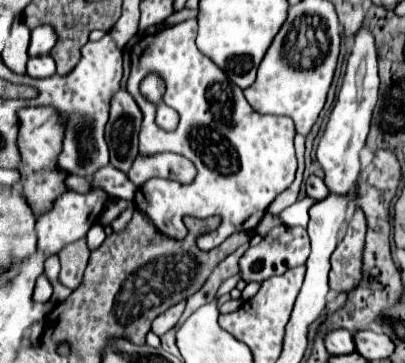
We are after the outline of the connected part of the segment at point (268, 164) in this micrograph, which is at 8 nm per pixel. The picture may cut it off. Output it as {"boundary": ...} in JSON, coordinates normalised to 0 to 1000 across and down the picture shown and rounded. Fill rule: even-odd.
{"boundary":[[[467,52],[427,74],[402,74],[378,96],[353,96],[323,135],[323,207],[314,218],[314,240],[358,317],[353,350],[343,366],[343,427],[373,427],[373,410],[417,410],[422,421],[462,433],[486,460],[486,488],[467,510],[417,499],[417,493],[383,493],[383,488],[363,493],[358,510],[338,521],[328,554],[333,554],[333,570],[343,570],[343,581],[353,581],[402,647],[427,658],[452,658],[462,647],[462,625],[452,620],[457,592],[491,598],[491,603],[506,603],[521,592],[546,598],[546,620],[531,636],[496,647],[486,658],[491,686],[516,691],[546,675],[570,642],[625,636],[649,603],[669,554],[723,504],[728,466],[733,466],[733,438],[723,410],[728,350],[714,322],[644,317],[625,306],[610,273],[600,267],[600,251],[580,229],[570,229],[560,207],[546,190],[536,190],[536,179],[526,179],[526,168],[516,168],[516,157],[506,157],[486,135],[481,102],[486,102],[486,58]],[[363,201],[388,201],[407,223],[402,284],[442,311],[442,344],[432,361],[407,361],[388,350],[378,284],[343,256],[343,229]]]}

